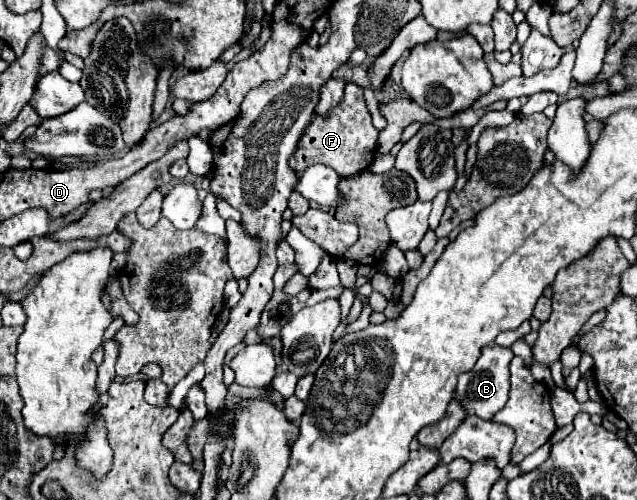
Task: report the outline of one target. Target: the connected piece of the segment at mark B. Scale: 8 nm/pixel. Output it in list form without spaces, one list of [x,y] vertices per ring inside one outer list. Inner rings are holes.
[[[488,345],[482,349],[480,359],[476,361],[474,369],[468,373],[462,373],[458,377],[458,385],[456,385],[456,399],[460,401],[460,405],[464,407],[466,413],[472,413],[480,419],[492,419],[494,413],[498,413],[506,401],[508,401],[508,389],[510,389],[510,359],[514,357],[514,353],[506,347],[498,347],[498,345]]]

